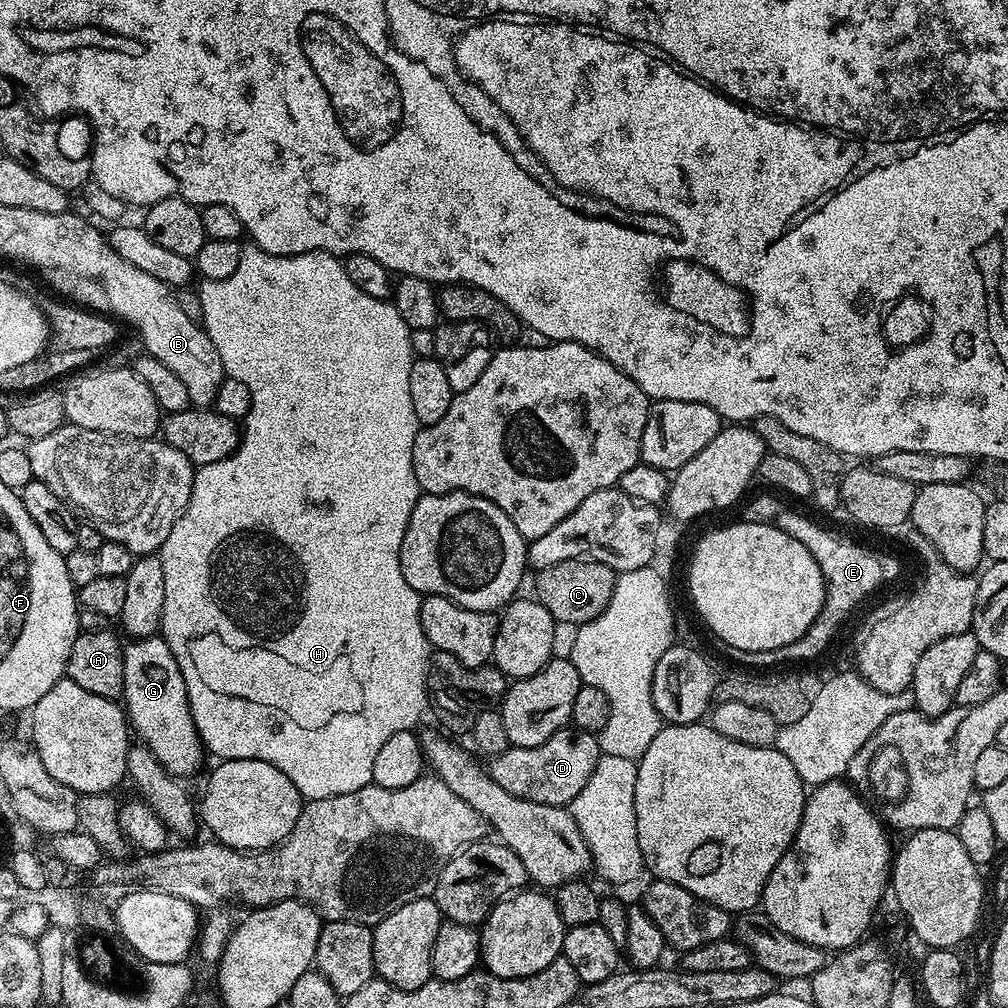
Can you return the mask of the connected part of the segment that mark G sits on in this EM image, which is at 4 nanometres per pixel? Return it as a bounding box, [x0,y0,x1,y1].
[123,635,206,778]

